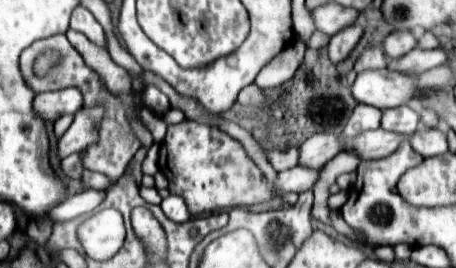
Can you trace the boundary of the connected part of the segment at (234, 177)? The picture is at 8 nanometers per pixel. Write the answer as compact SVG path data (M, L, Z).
M188 118L168 126L166 138L160 144L158 168L170 182L170 194L184 198L192 216L224 212L236 206L252 206L272 198L262 170L248 158L238 140L216 126L198 124Z

